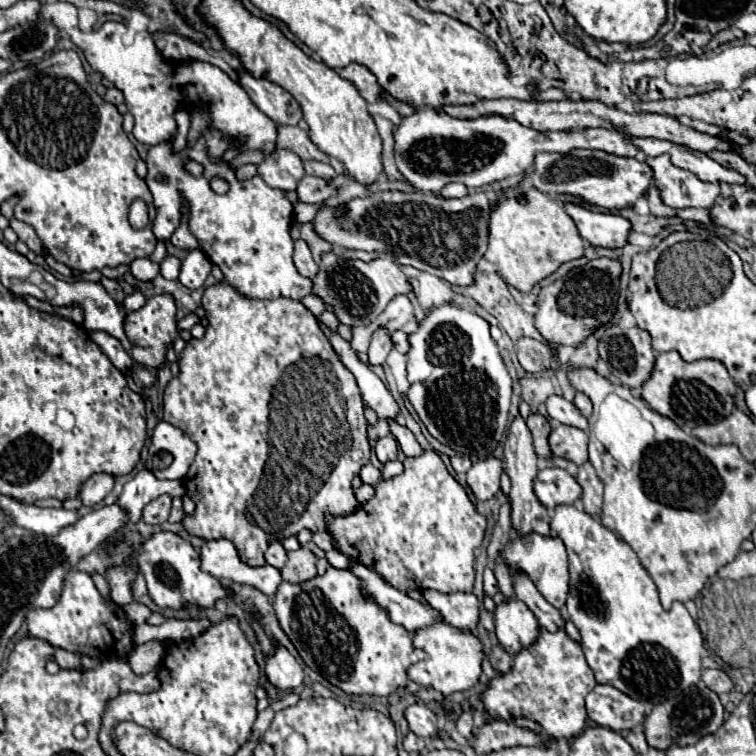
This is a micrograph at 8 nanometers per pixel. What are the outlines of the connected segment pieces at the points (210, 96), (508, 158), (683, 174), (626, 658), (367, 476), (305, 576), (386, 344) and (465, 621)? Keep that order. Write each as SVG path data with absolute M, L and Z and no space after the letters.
M43 3L41 17L51 19L59 29L65 29L71 35L73 43L83 49L89 65L123 91L125 105L135 117L133 135L137 141L145 145L169 141L177 133L177 123L173 117L177 109L207 109L211 113L211 127L217 127L223 135L249 137L245 147L225 153L227 161L235 159L245 149L261 149L265 153L271 153L275 149L277 123L261 113L251 97L245 93L245 89L219 67L203 61L167 61L161 57L147 31L129 33L129 29L117 21L107 21L91 33L79 31L77 7L69 3Z
M435 107L417 109L411 115L401 117L401 123L393 131L395 139L395 165L403 179L421 193L441 193L447 183L459 181L467 187L483 187L495 181L503 181L513 175L525 173L533 165L537 151L567 153L573 147L601 149L611 155L637 157L641 149L633 145L631 137L617 133L615 129L579 129L571 133L541 133L521 123L501 117L485 115L477 119L459 119L441 113Z
M665 155L649 157L645 163L653 169L653 181L663 203L673 209L709 209L719 197L719 183L705 183L699 177L693 177L693 173L675 167Z
M557 505L553 509L551 537L559 537L569 555L571 589L567 597L567 611L569 619L581 633L581 647L597 683L611 685L637 701L661 703L683 693L701 679L703 635L699 627L683 603L675 601L669 611L661 607L654 581L641 567L637 555L627 543L575 505Z
M367 463L367 465L363 465L363 467L361 467L359 477L361 477L361 481L363 481L363 483L375 485L375 483L381 479L381 471L379 471L377 467L373 467L371 463Z
M299 547L297 551L289 551L287 557L289 559L287 559L285 567L281 569L281 575L283 575L285 581L303 583L303 581L317 577L317 569L315 569L317 557L309 549Z
M377 329L373 333L371 347L369 347L369 363L371 365L383 365L391 347L393 347L393 343L389 339L389 333L385 329Z
M421 591L427 603L443 617L445 623L471 633L479 625L481 601L473 593L451 593L443 595L439 591Z

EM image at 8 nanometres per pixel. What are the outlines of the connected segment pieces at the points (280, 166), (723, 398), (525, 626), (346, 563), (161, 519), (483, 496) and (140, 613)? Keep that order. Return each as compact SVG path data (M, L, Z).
M275 149L263 163L259 163L259 175L271 187L295 191L301 177L305 177L305 169L297 153L289 149Z
M667 351L657 355L653 373L641 387L641 397L653 411L673 419L681 429L693 429L703 423L717 423L733 411L735 383L731 381L725 365L721 365L721 361L717 359L687 363L677 351Z
M507 599L493 611L495 633L509 655L529 647L537 639L537 619L519 599Z
M336 548L326 552L325 556L328 563L335 568L350 569L352 566L351 560Z
M161 495L161 497L157 497L157 499L153 499L151 503L145 505L143 519L149 525L161 525L169 519L169 509L171 509L171 497Z
M497 457L481 459L467 471L467 485L475 493L477 501L487 501L499 491L501 473L503 473L503 461Z
M132 602L122 607L127 617L129 617L129 620L135 626L145 623L147 619L152 615L152 611L140 603Z

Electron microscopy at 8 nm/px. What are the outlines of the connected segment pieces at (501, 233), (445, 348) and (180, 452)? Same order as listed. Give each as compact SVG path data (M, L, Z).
M533 189L527 193L527 203L509 199L499 203L489 219L489 247L485 259L499 265L499 275L523 293L555 273L563 263L583 257L585 241L581 239L573 219L565 213L563 203Z
M443 303L431 307L419 321L415 333L409 333L409 353L407 353L407 379L409 391L407 399L417 411L419 419L427 431L443 445L449 445L457 453L467 453L481 457L481 453L491 453L491 443L499 443L505 433L509 417L511 399L511 377L499 355L497 343L489 333L489 323L477 313L459 307L457 303Z
M159 421L153 431L149 453L151 457L157 457L159 453L169 453L173 457L167 467L153 471L159 479L183 479L197 453L197 445L181 429Z

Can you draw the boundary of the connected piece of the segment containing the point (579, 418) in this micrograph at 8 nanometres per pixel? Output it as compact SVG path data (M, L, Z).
M557 395L549 397L547 399L547 411L553 419L557 419L563 425L571 425L571 427L577 427L581 431L585 431L589 427L587 417L583 417L581 411L571 401L567 401L563 397L557 397Z

